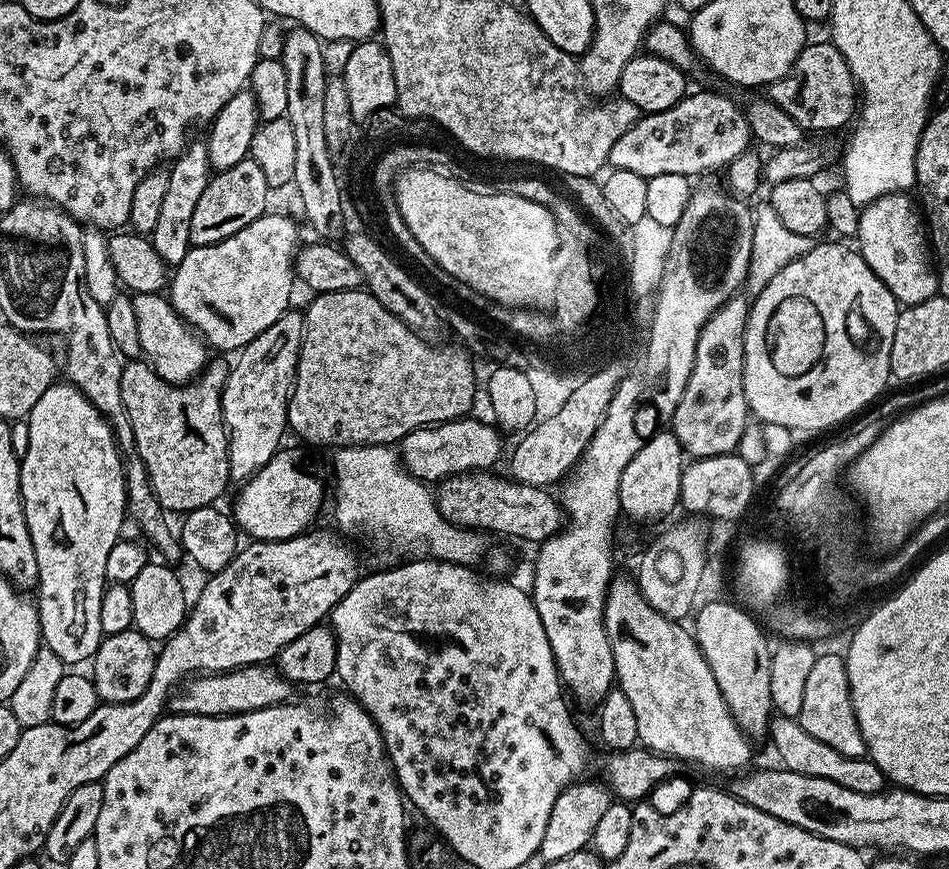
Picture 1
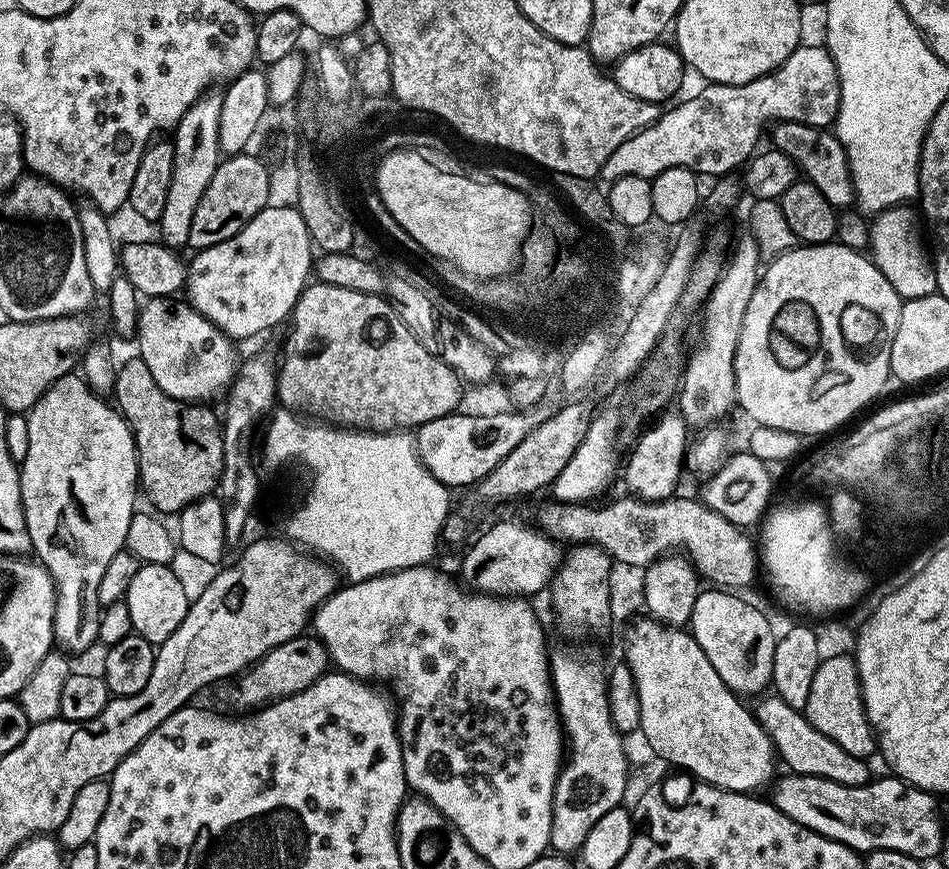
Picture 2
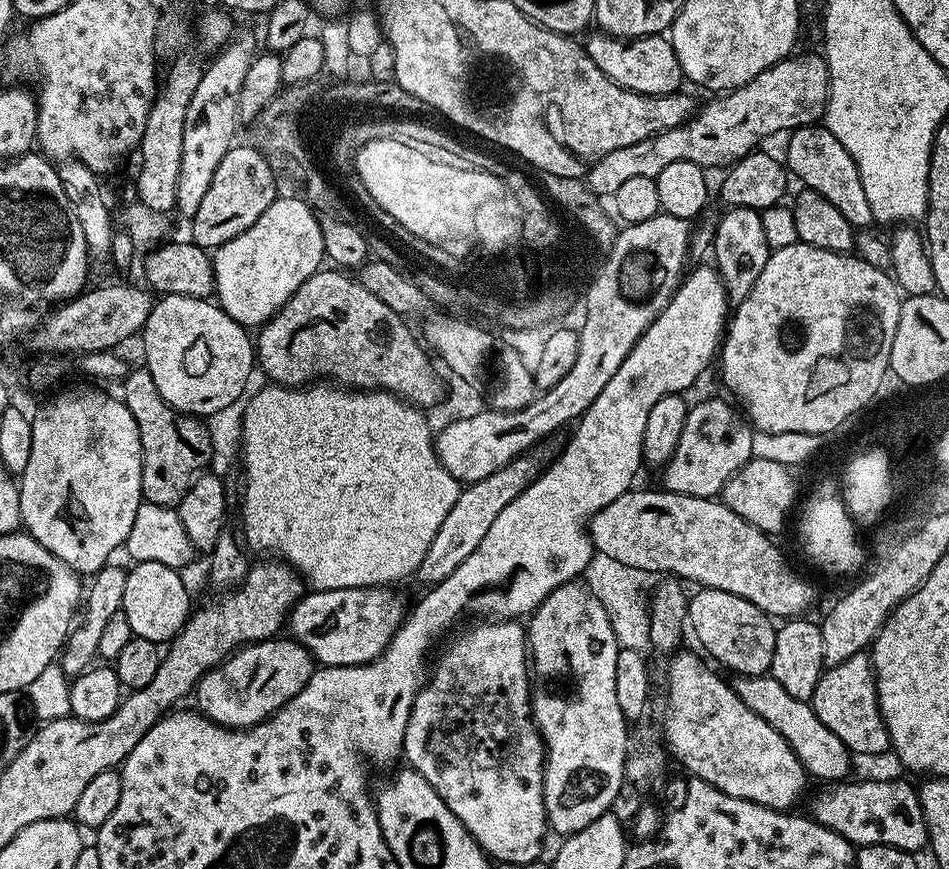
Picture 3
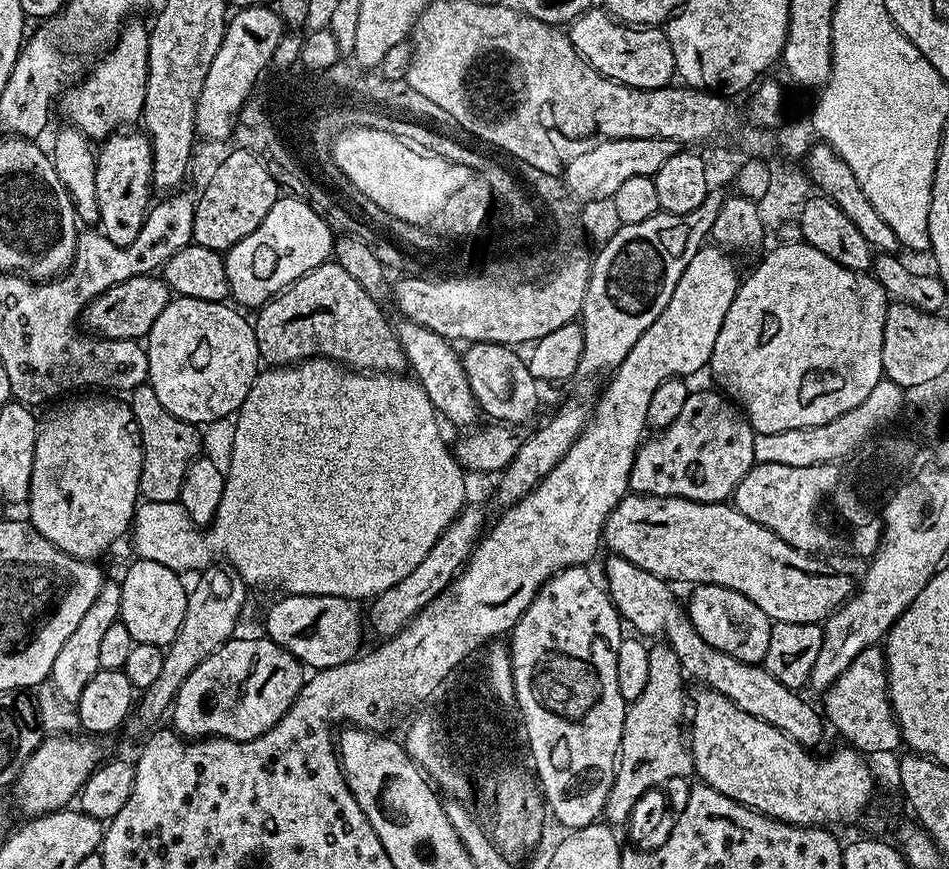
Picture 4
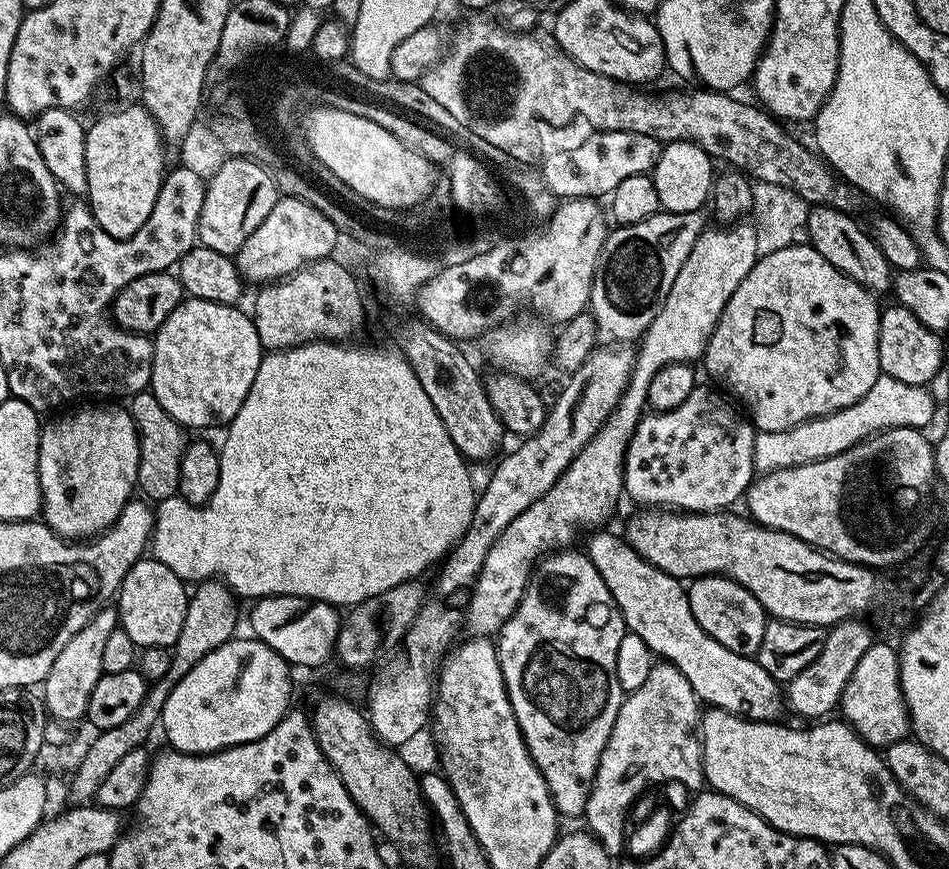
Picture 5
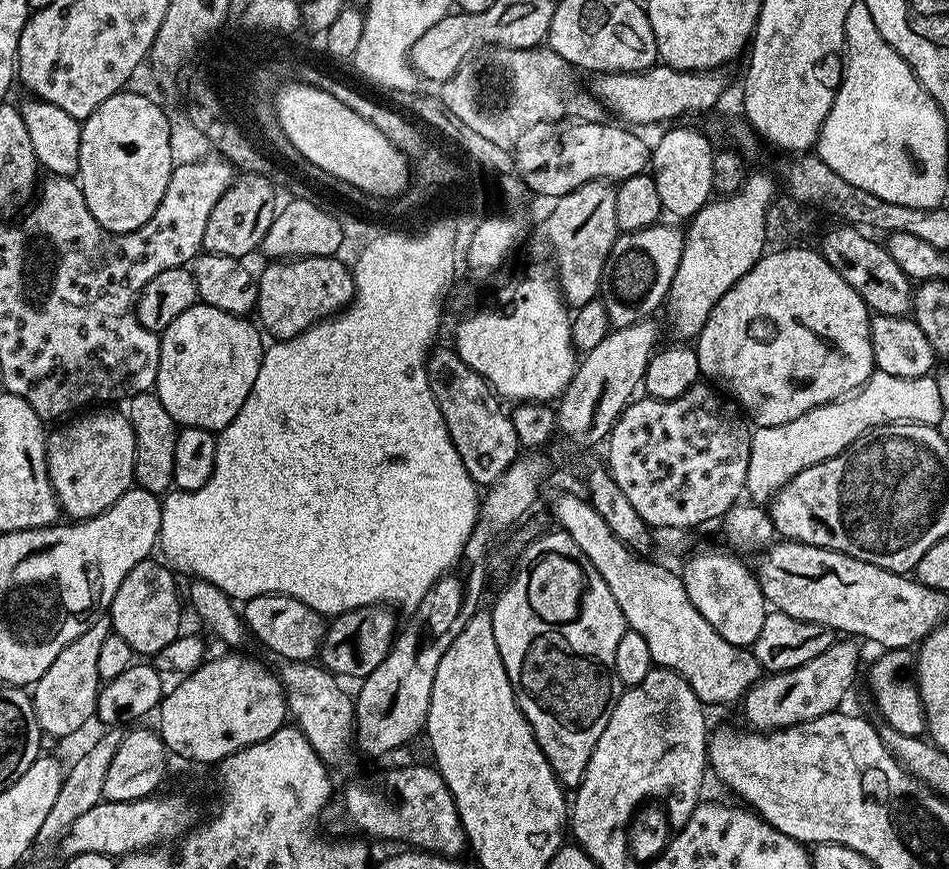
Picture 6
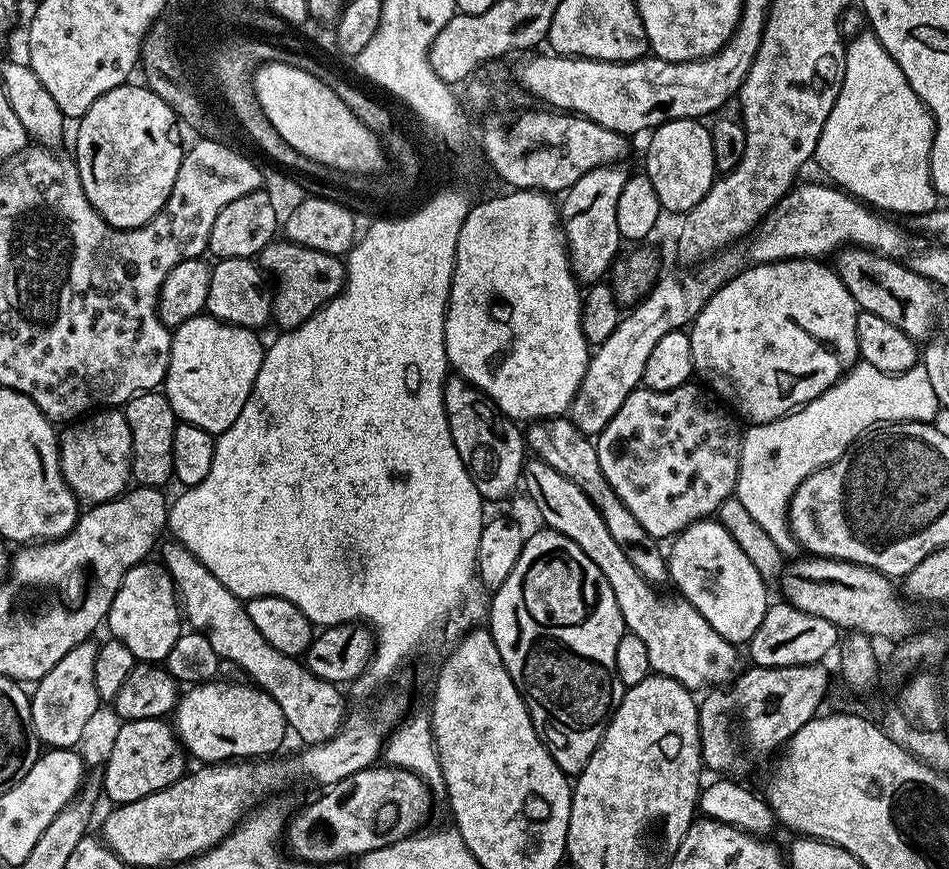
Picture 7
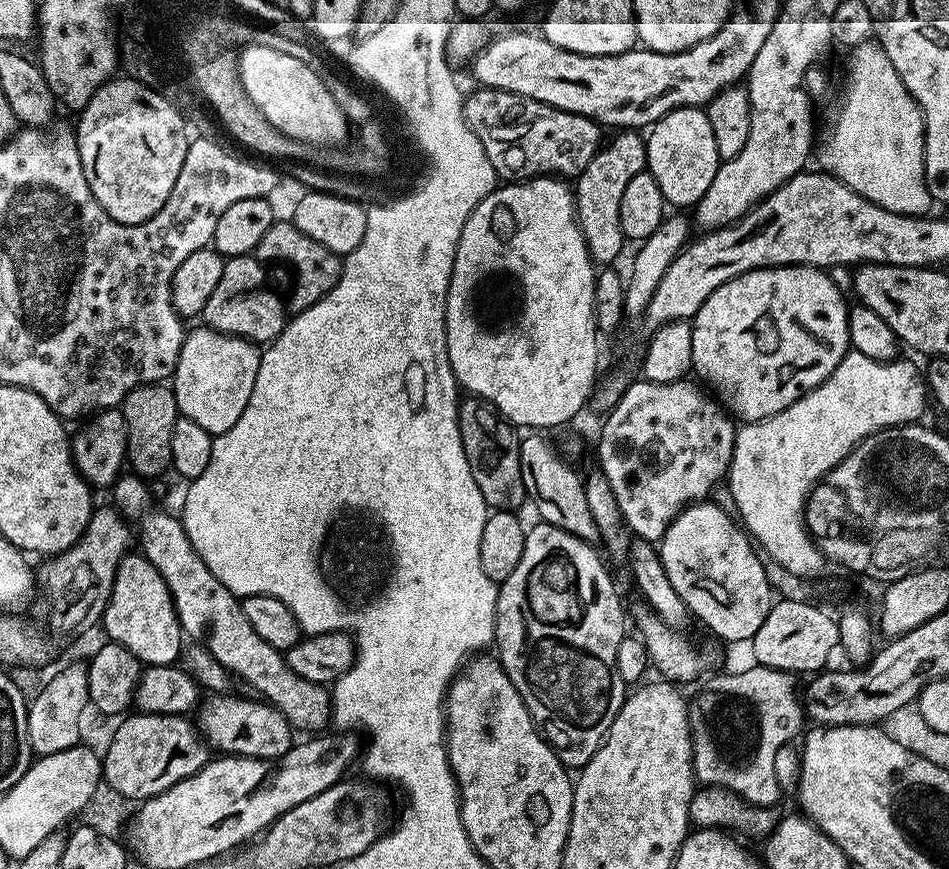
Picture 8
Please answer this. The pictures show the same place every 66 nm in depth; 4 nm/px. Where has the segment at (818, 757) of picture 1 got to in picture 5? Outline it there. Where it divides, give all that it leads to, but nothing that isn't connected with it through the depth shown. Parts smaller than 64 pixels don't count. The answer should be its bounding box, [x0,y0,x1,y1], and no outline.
[586,530,782,721]

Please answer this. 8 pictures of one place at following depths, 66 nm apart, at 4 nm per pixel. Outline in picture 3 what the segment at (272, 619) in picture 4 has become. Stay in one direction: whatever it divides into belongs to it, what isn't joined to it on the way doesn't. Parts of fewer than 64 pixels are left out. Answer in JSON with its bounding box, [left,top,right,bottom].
[290,587,406,668]

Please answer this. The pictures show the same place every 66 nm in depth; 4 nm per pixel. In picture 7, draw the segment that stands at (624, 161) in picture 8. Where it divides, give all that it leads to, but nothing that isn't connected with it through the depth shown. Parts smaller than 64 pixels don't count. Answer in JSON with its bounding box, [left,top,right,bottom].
[562,163,630,285]

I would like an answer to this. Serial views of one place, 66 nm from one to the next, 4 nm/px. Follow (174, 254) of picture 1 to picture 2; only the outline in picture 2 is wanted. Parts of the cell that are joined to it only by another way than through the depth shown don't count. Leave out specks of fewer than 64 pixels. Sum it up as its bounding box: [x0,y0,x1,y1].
[160,90,223,249]

